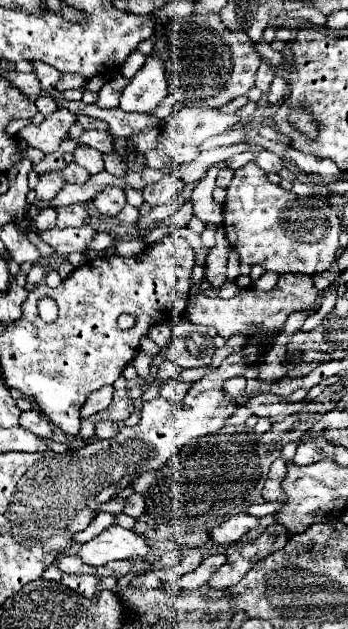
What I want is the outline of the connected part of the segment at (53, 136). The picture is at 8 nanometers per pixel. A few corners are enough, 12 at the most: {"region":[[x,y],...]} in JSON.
{"region":[[60,108],[38,126],[20,130],[28,146],[60,148],[76,116]]}

